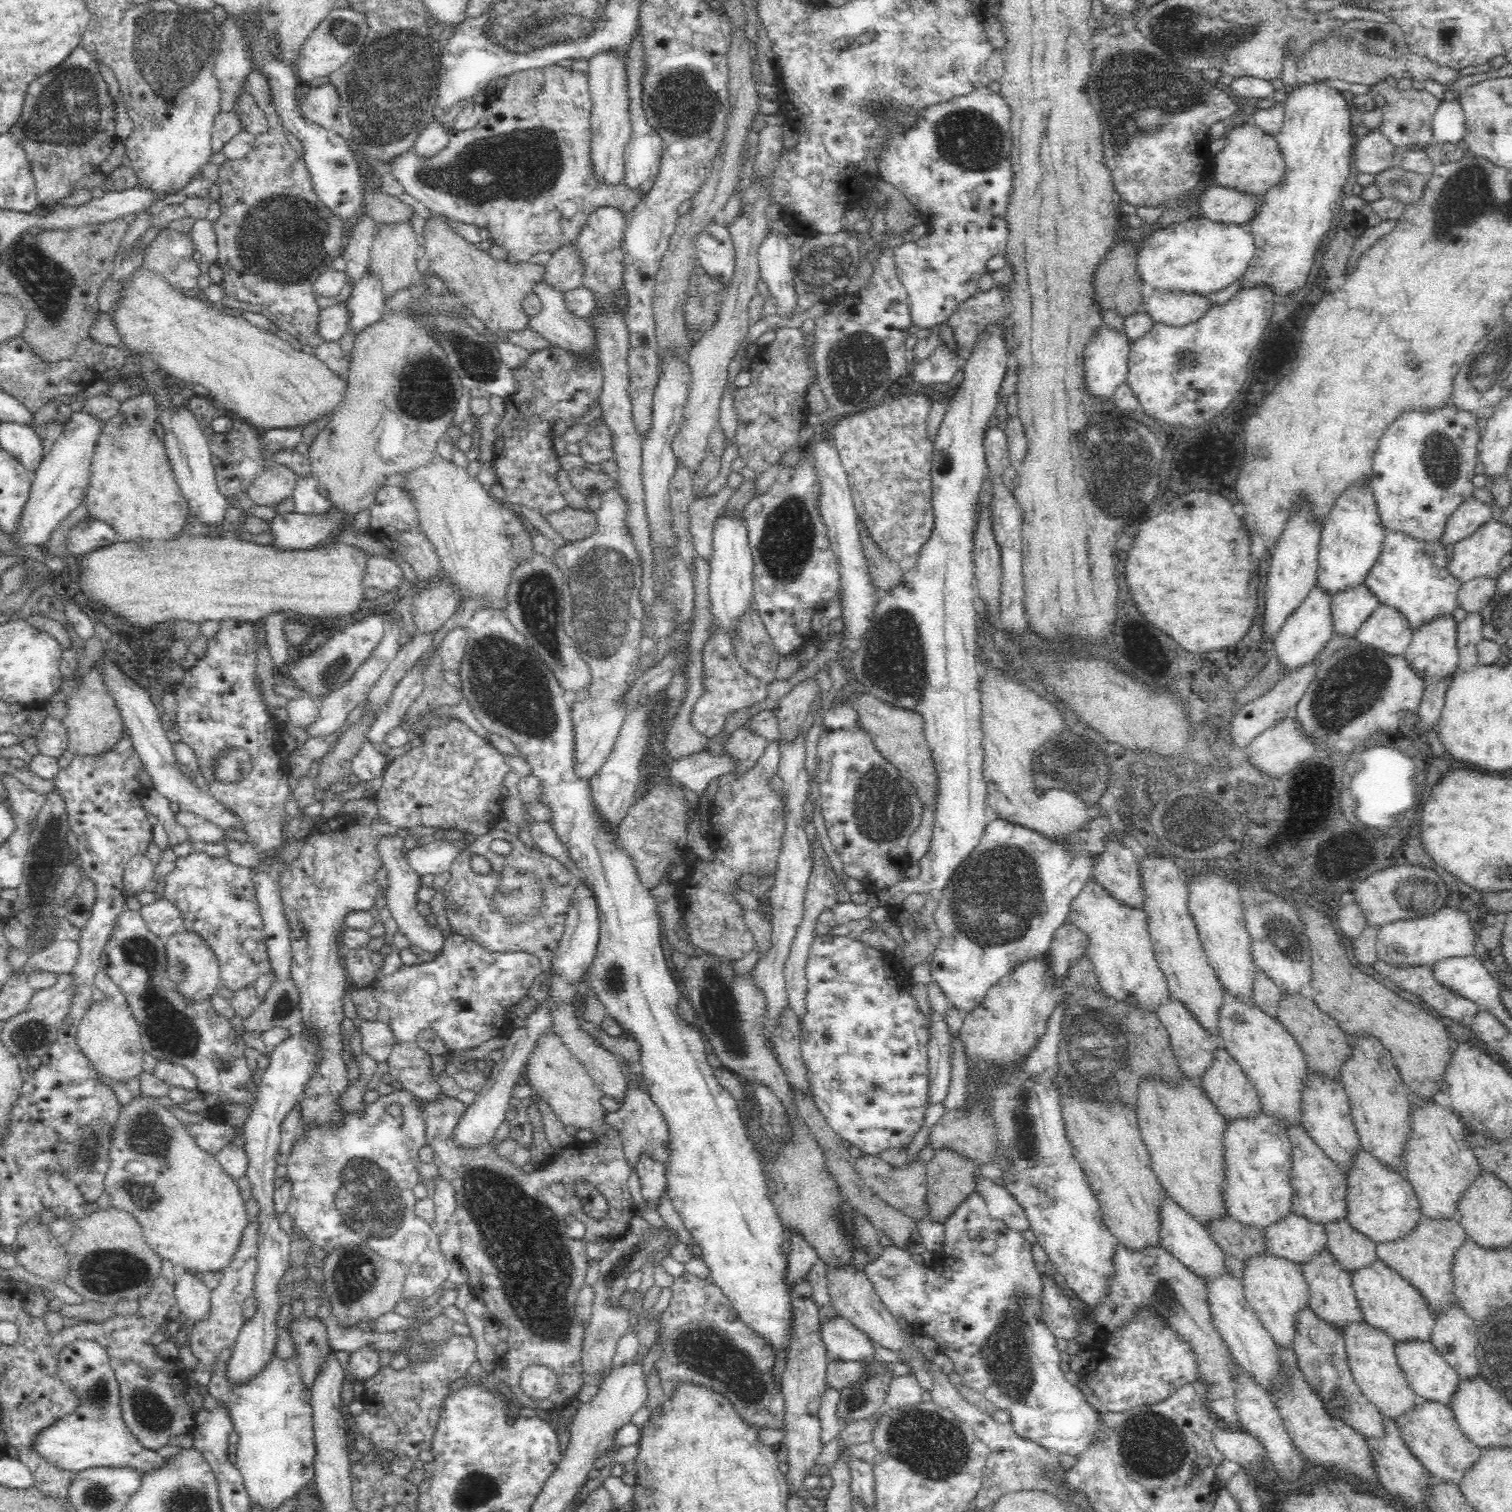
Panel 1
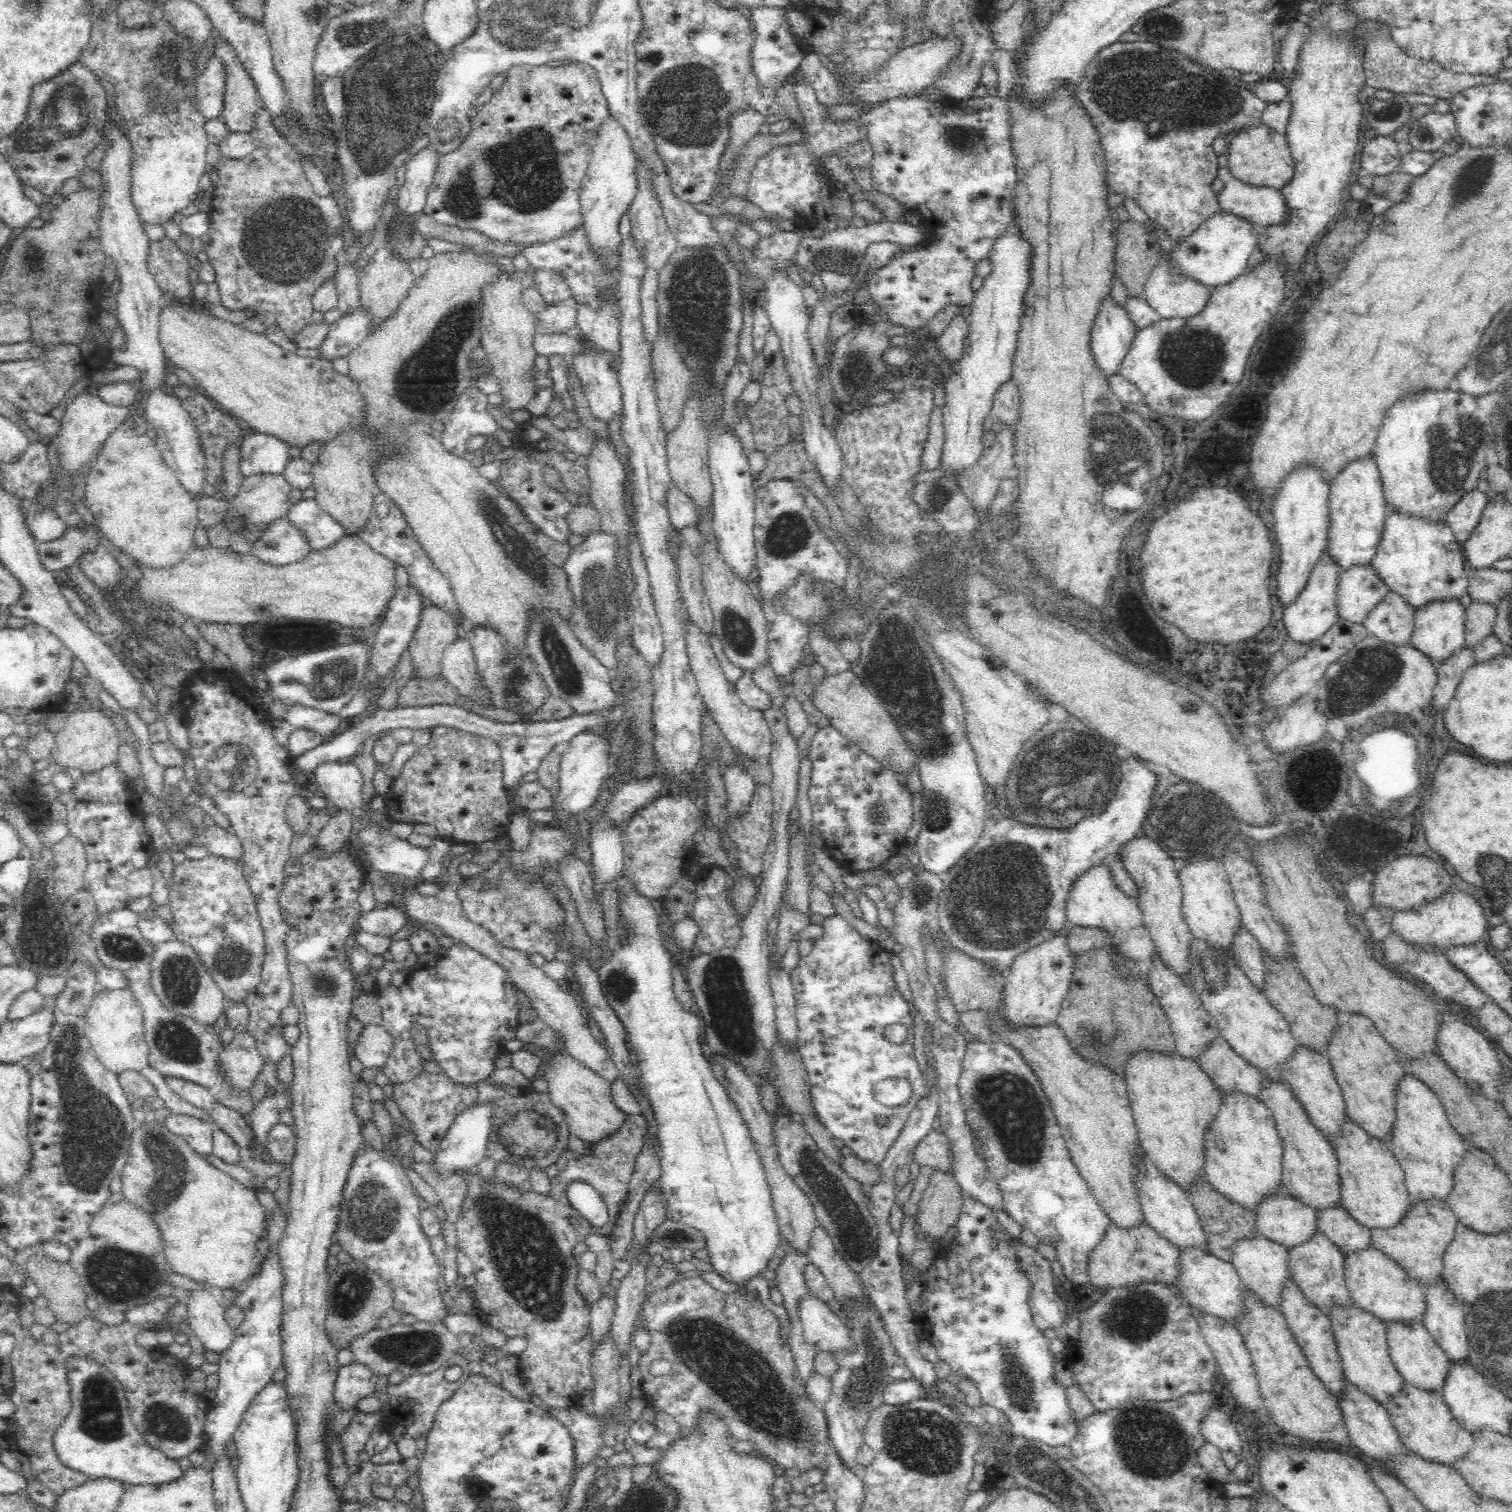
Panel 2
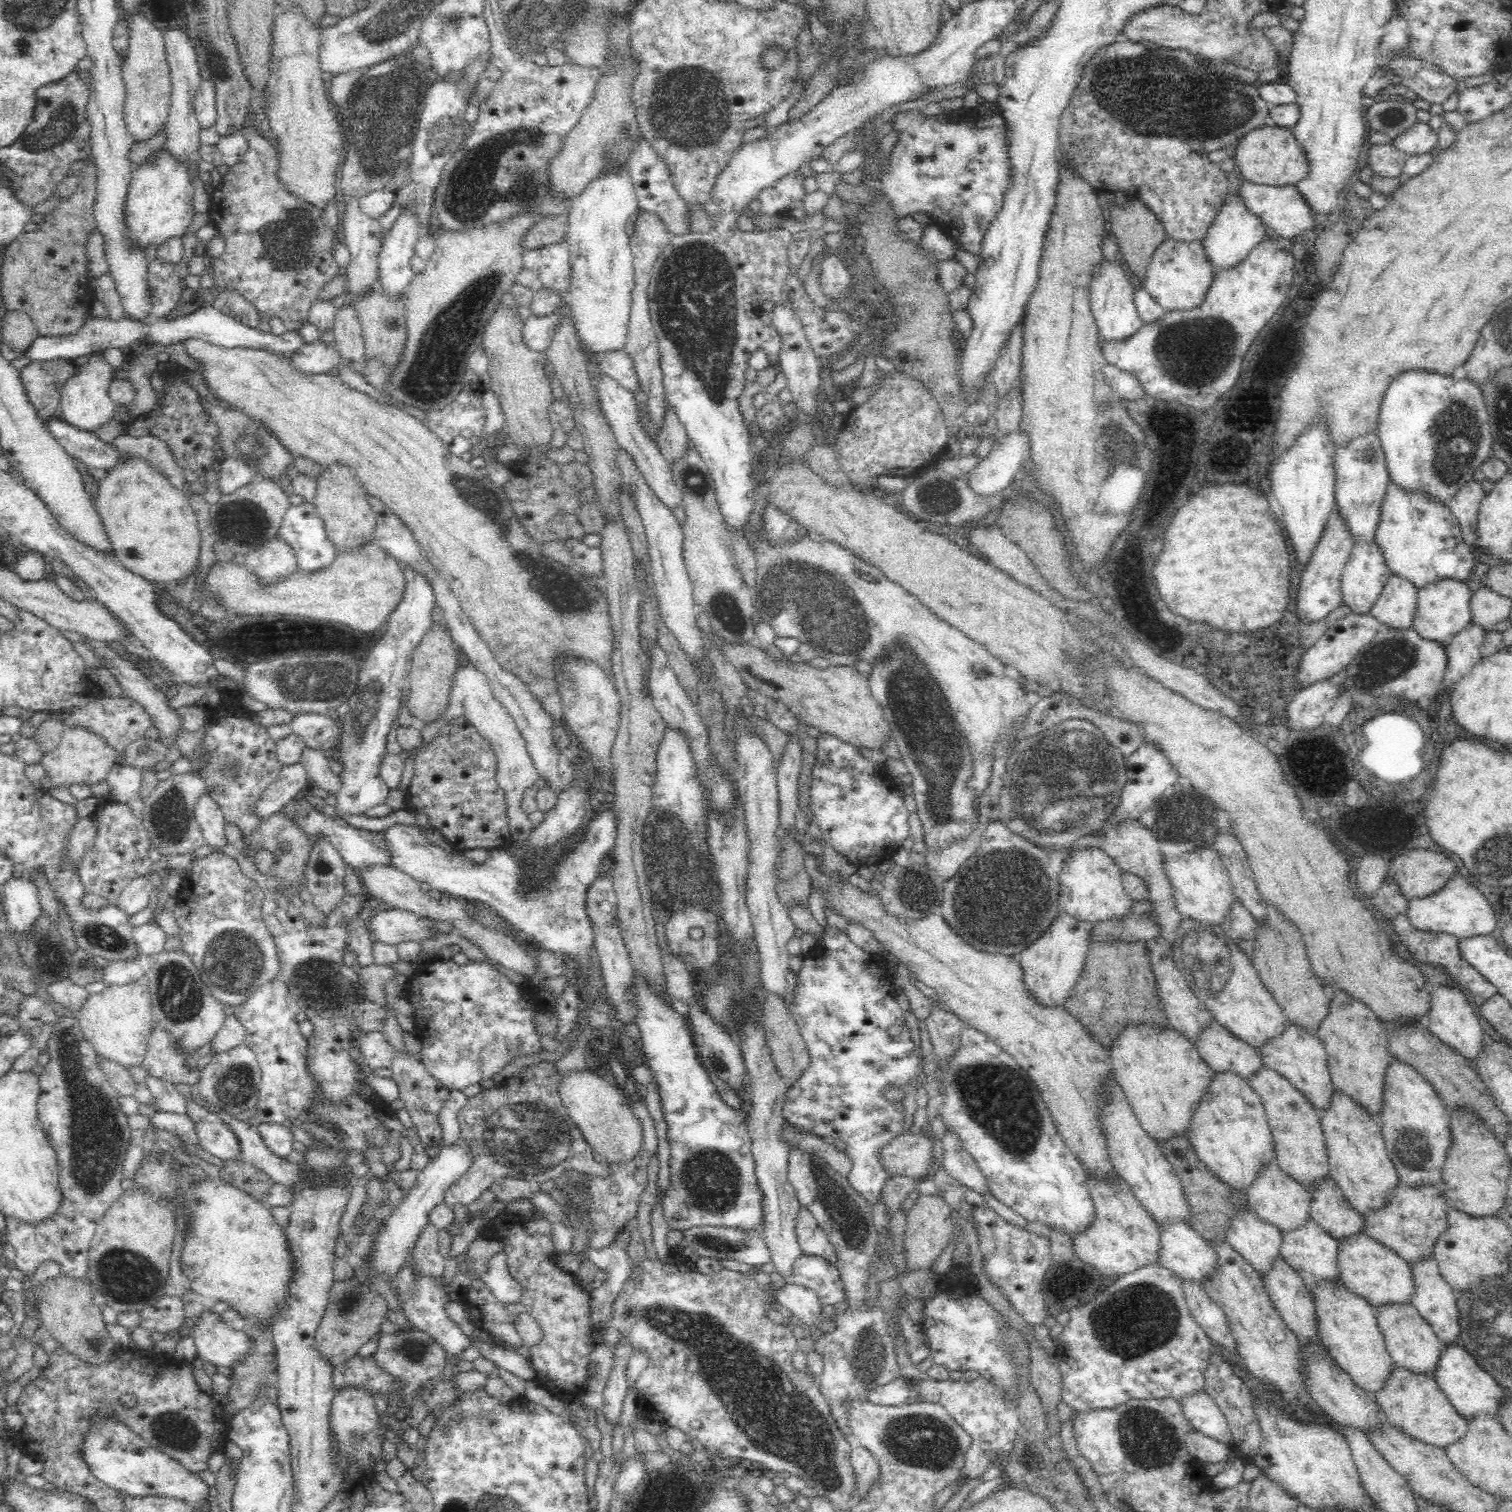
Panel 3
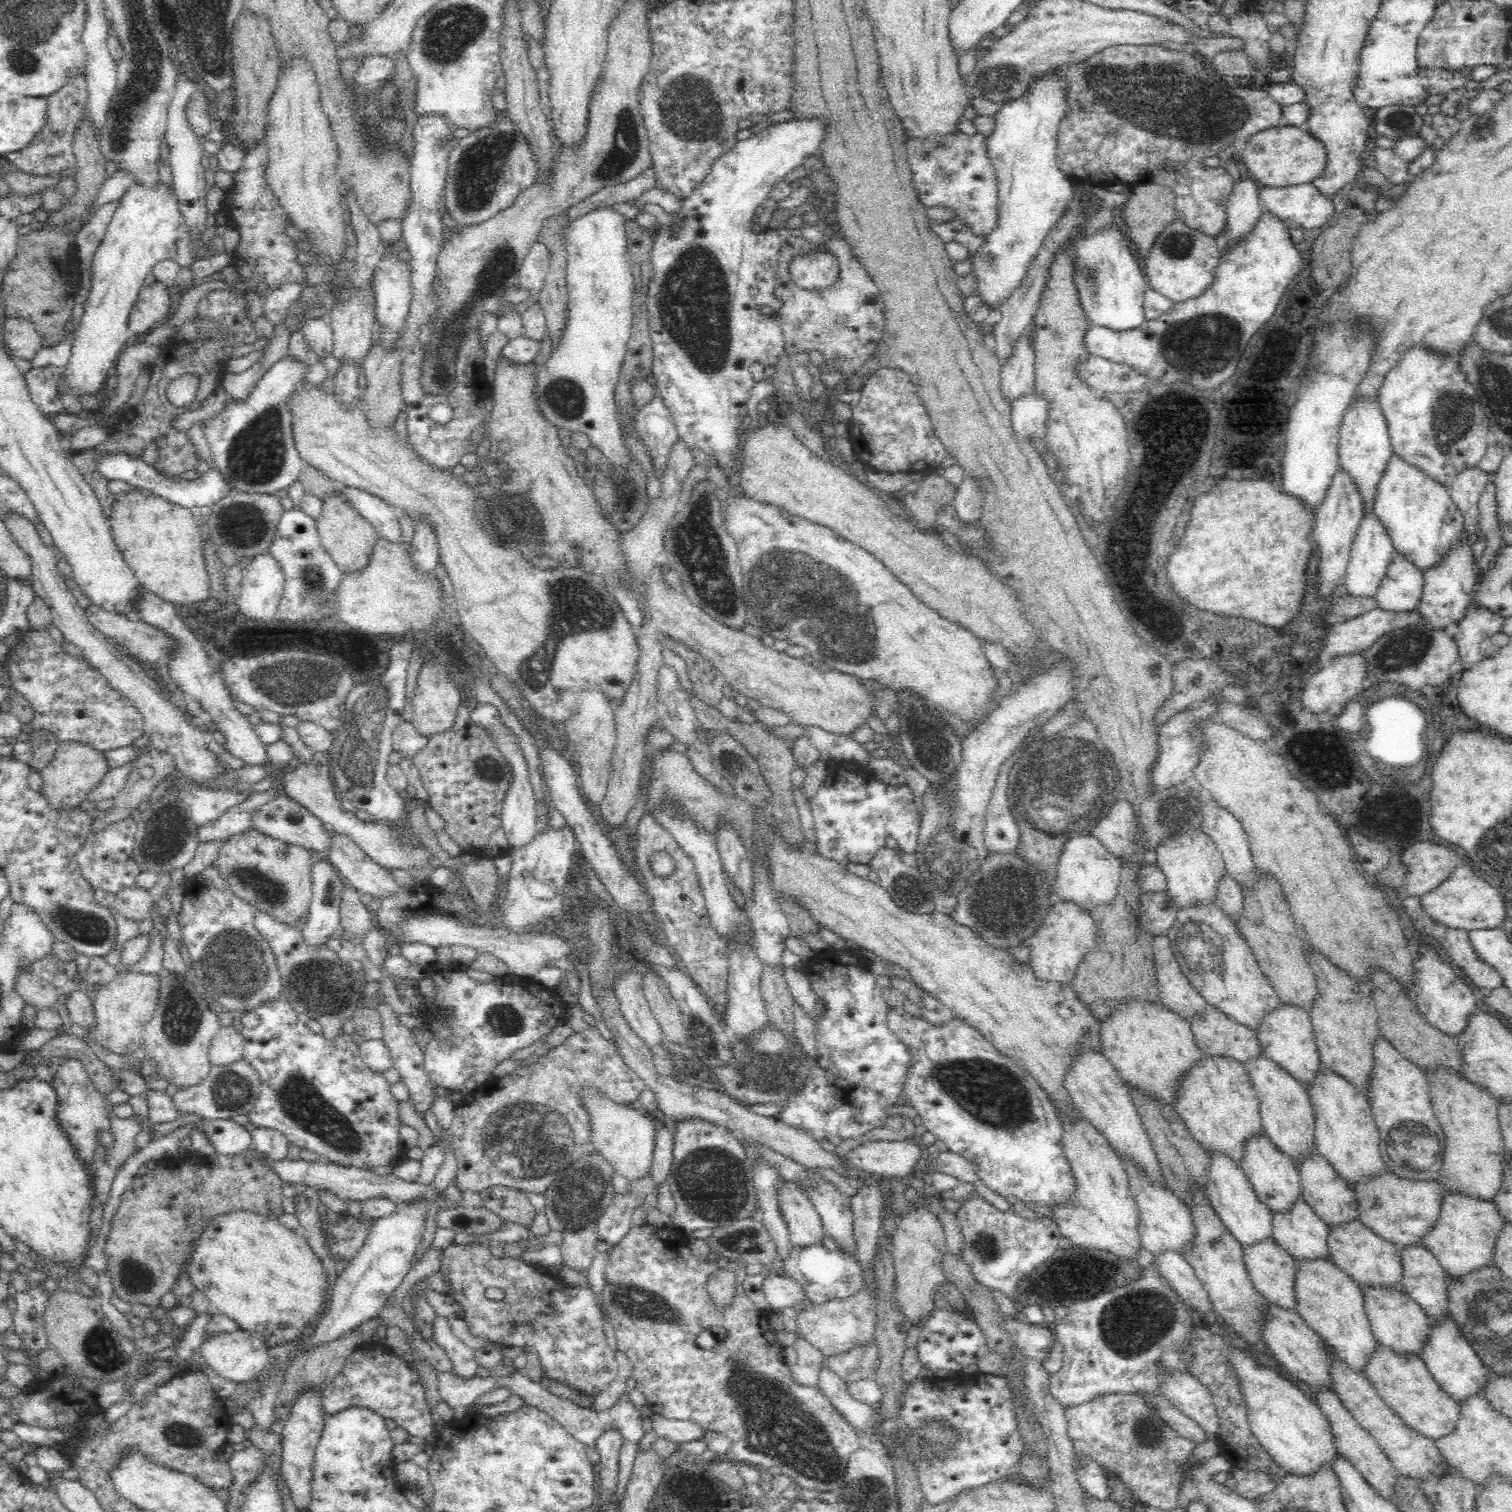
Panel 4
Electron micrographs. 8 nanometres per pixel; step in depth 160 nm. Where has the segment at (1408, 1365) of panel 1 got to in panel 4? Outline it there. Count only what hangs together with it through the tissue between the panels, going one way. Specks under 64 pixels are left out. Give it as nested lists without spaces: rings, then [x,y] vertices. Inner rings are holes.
[[[1374,1283],[1361,1285],[1365,1313],[1374,1338],[1394,1351],[1418,1353],[1429,1331],[1430,1318],[1422,1307],[1396,1285]]]

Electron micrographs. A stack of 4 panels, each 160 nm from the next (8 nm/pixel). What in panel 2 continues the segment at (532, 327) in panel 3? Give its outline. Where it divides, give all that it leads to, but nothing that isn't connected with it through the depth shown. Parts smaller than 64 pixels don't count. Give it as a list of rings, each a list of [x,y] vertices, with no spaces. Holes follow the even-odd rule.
[[[568,297],[558,304],[550,304],[535,316],[535,328],[542,334],[566,333],[577,326],[577,308]]]

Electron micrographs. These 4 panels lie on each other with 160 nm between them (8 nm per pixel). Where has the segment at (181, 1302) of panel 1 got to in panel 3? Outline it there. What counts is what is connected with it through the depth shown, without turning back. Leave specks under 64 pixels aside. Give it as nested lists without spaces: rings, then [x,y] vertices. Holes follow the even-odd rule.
[[[203,1309],[198,1317],[198,1326],[192,1336],[197,1348],[197,1356],[202,1360],[220,1366],[234,1368],[254,1354],[254,1341],[248,1336],[248,1331],[237,1331],[219,1319],[218,1314]]]

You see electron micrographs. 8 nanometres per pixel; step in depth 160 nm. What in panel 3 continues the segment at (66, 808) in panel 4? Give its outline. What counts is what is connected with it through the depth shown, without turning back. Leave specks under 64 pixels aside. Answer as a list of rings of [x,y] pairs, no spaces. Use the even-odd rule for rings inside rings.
[[[65,728],[58,748],[45,754],[40,761],[54,788],[69,788],[72,784],[94,786],[102,780],[107,780],[110,770],[118,764],[118,754],[115,748],[107,746],[99,736],[87,730]]]

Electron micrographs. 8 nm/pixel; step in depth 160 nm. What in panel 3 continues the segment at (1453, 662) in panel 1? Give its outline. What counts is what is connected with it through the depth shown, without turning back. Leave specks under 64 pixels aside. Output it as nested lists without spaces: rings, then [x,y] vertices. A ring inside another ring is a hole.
[[[1442,578],[1425,584],[1417,592],[1417,607],[1413,616],[1412,628],[1422,638],[1436,640],[1446,644],[1448,640],[1471,622],[1471,610],[1469,604],[1472,596],[1468,581],[1455,580],[1454,578]]]

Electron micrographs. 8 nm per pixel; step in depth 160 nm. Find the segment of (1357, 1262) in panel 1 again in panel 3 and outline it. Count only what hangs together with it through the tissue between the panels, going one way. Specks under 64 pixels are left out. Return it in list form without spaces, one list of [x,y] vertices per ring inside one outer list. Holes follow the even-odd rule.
[[[1329,1174],[1312,1181],[1309,1194],[1309,1216],[1335,1239],[1356,1233],[1365,1225],[1362,1213],[1350,1205],[1336,1180]]]

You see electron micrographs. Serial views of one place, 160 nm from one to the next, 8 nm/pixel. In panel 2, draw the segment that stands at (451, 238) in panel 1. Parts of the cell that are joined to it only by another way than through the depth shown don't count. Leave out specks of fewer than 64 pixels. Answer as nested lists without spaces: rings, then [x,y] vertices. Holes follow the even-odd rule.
[[[506,271],[500,280],[492,286],[484,288],[482,294],[482,334],[481,344],[487,354],[488,359],[488,373],[496,378],[499,385],[499,394],[503,397],[504,403],[511,410],[528,410],[530,402],[536,398],[538,392],[538,384],[534,378],[534,370],[537,370],[534,360],[538,353],[534,349],[534,334],[537,332],[535,328],[535,316],[524,306],[522,291],[525,288],[534,286],[532,272],[515,271],[513,275],[507,274]]]

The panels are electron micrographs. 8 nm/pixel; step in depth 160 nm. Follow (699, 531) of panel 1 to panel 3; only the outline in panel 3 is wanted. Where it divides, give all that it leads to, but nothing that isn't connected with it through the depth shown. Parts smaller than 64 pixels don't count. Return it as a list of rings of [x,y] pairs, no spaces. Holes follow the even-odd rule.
[[[608,375],[594,378],[594,381],[598,383],[598,388],[596,388],[598,392],[596,393],[600,397],[602,411],[606,415],[608,425],[612,428],[616,443],[618,443],[621,449],[626,450],[631,455],[639,472],[645,477],[649,487],[653,490],[654,495],[658,496],[664,502],[664,505],[674,511],[683,502],[681,491],[673,480],[673,474],[668,469],[668,465],[666,465],[666,461],[664,461],[657,443],[649,436],[649,430],[644,426],[642,413],[640,413],[640,403],[636,401],[631,392],[620,387]]]

